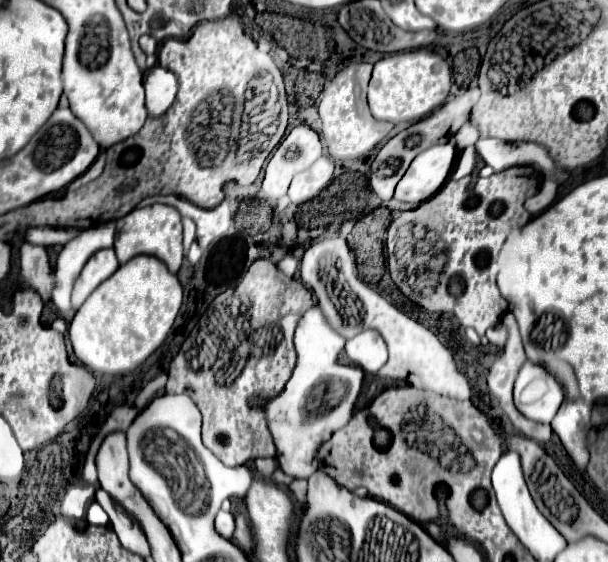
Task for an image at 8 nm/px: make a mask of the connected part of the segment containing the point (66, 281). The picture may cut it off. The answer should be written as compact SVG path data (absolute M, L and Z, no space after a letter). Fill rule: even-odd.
M109 221L101 227L85 229L81 235L73 237L57 255L55 261L55 287L53 287L53 305L65 313L71 311L71 291L73 283L79 277L87 259L99 249L113 247L115 241L115 221Z

